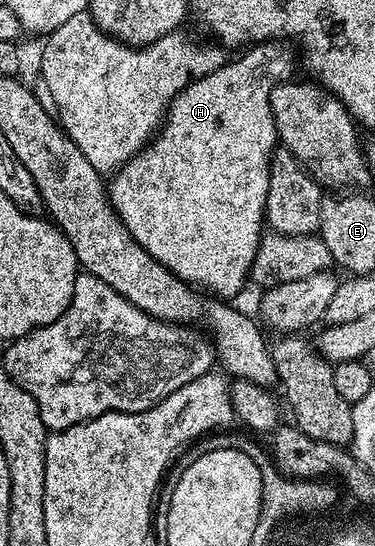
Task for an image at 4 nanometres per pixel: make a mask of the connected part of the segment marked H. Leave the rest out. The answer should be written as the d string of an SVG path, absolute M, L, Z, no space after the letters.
M260 42L250 45L236 58L228 59L227 63L209 74L195 80L182 92L173 103L167 107L167 115L163 117L163 123L155 133L150 144L142 148L128 164L124 164L118 172L109 180L109 193L112 206L116 210L125 229L132 235L141 247L149 252L163 267L167 267L173 275L177 275L191 286L200 289L208 288L219 296L235 296L246 285L249 273L253 266L253 258L257 254L259 241L265 235L265 217L267 215L267 195L269 194L269 170L271 169L271 155L277 151L279 135L275 129L275 119L271 109L271 95L277 84L290 81L291 76L291 52L290 47L279 42Z

